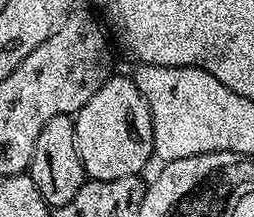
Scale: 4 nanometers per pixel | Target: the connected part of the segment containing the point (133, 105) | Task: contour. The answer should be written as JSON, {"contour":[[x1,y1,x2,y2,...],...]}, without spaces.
{"contour":[[112,74,108,80,85,102,85,106,76,112,75,145,83,163,83,171,93,180,112,180,113,178,129,178,139,176,142,168,153,160,155,139,153,138,153,118,141,90,137,90,134,79,130,75]]}

